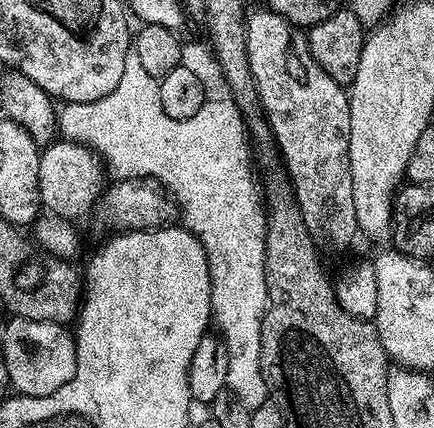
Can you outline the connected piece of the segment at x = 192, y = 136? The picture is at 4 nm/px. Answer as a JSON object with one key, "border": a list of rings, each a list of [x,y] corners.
{"border":[[[132,49],[128,52],[126,69],[122,69],[122,77],[114,93],[106,93],[106,97],[98,97],[98,101],[63,104],[58,111],[58,131],[65,140],[83,143],[96,152],[113,180],[154,179],[168,190],[168,194],[176,201],[183,226],[196,234],[208,254],[214,327],[224,340],[230,361],[227,390],[249,409],[269,402],[268,386],[262,377],[260,360],[262,321],[264,310],[268,307],[264,268],[268,225],[266,211],[258,194],[258,179],[252,176],[254,155],[250,150],[250,136],[244,126],[244,117],[235,103],[209,98],[193,119],[170,117],[166,109],[162,109],[158,80],[146,73],[138,53]]]}

